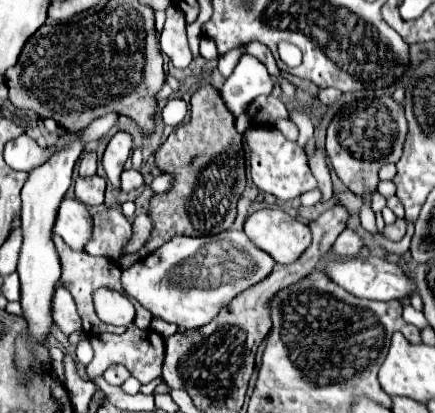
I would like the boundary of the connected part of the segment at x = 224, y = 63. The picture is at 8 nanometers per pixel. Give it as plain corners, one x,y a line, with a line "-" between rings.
243,45
243,47
235,47
235,49
231,49
231,51
227,51
225,55
219,57
217,69
219,69
219,73
221,73
225,79
231,75
233,67
237,65
237,59
239,59
243,53
245,53
245,45

